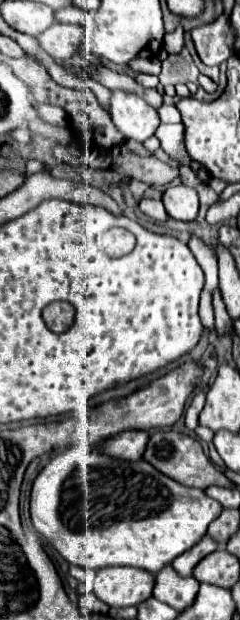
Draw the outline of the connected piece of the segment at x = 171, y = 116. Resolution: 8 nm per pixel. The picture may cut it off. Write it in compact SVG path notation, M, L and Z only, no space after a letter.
M162 105L158 110L162 123L180 123L181 114L175 105Z

